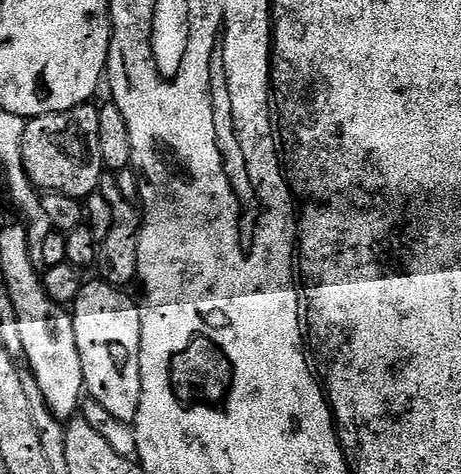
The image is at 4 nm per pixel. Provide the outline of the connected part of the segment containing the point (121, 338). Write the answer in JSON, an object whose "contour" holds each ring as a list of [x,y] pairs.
{"contour":[[[101,280],[93,281],[87,281],[83,285],[81,292],[72,303],[74,335],[76,336],[76,348],[80,352],[84,390],[93,402],[102,405],[108,412],[112,412],[112,416],[116,416],[116,420],[133,423],[142,399],[138,302],[135,299],[130,299],[126,292],[117,286],[109,286],[108,283]]]}

